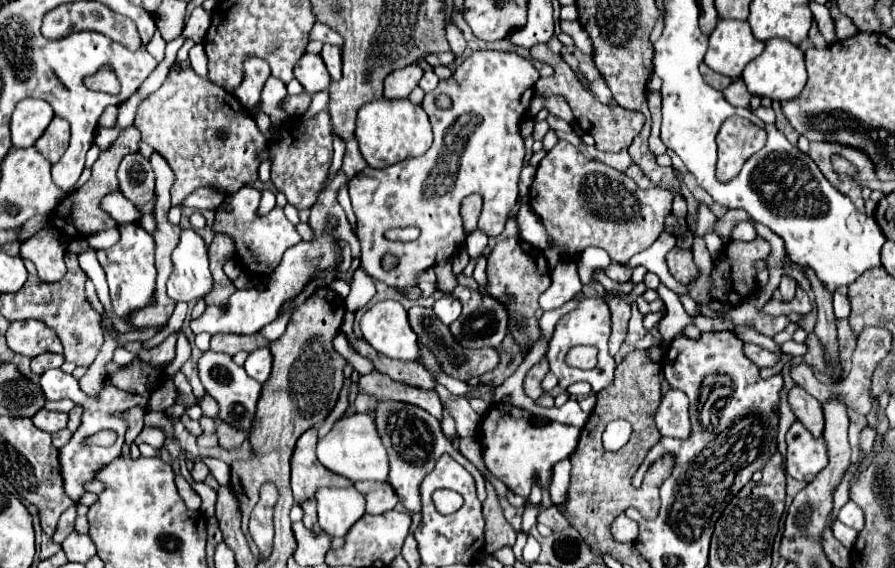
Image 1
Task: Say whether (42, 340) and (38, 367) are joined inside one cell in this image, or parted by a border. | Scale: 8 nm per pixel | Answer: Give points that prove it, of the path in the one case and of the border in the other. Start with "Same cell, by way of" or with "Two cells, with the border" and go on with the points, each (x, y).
Two cells, with the border (31, 358), (46, 352), (62, 353)

